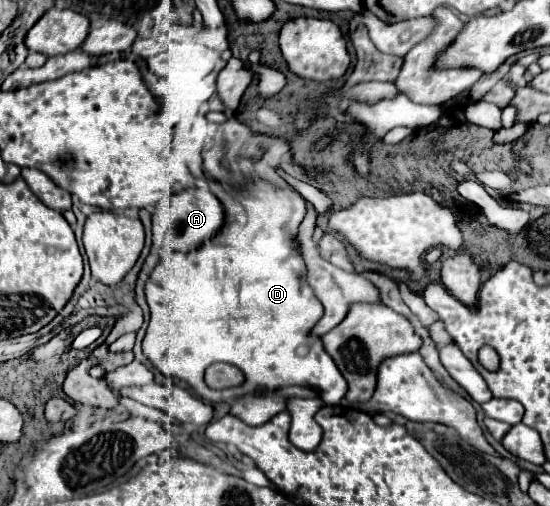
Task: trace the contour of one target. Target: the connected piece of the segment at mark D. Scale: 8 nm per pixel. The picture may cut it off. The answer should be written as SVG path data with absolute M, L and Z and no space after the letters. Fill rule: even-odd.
M255 177L249 185L245 185L243 189L241 187L229 187L229 185L223 185L223 183L217 183L217 181L209 181L211 183L211 191L217 195L217 199L221 201L223 209L225 209L225 223L223 227L217 231L215 237L211 237L209 241L205 241L201 247L197 247L195 251L189 251L189 253L167 253L161 257L161 261L157 263L157 267L151 271L149 279L147 279L147 287L145 287L145 293L147 293L147 303L151 307L151 321L149 321L149 327L147 327L147 335L143 339L143 353L145 357L161 371L165 373L167 377L177 377L181 381L185 381L203 401L207 403L223 403L223 401L229 401L233 397L245 397L245 395L251 395L255 393L257 389L259 391L275 391L275 389L281 389L281 387L289 387L289 385L307 385L309 389L315 389L321 397L323 403L341 403L341 399L345 397L345 389L347 389L347 381L341 377L337 365L333 365L333 359L329 357L329 353L323 349L321 345L321 337L313 335L311 329L323 317L323 305L321 301L317 299L317 295L313 293L311 285L307 283L307 277L305 277L305 261L303 261L303 255L301 255L301 249L299 249L299 243L297 243L297 233L299 233L299 225L307 213L307 201L301 193L297 193L297 189L289 187L289 189L283 189L279 185L273 185L271 181L265 181L261 177ZM213 363L231 363L235 367L239 367L245 375L245 383L239 385L239 387L233 387L233 389L223 389L223 391L213 391L205 385L203 381L203 375L205 375L205 369Z

